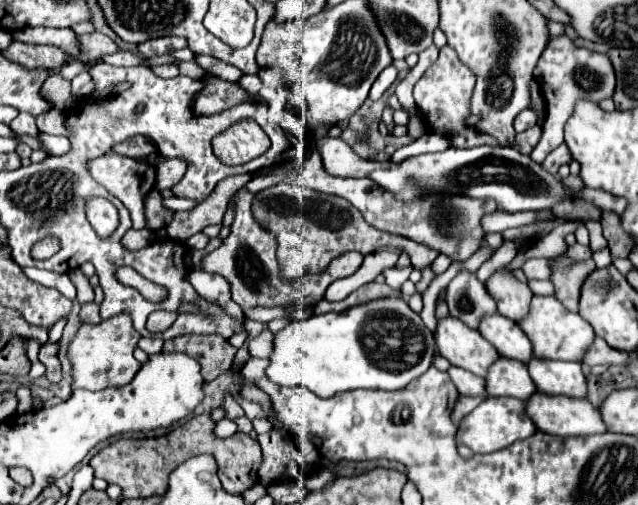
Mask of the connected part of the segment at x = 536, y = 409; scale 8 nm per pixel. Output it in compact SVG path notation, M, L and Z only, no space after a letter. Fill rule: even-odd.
M537 391L529 399L529 415L539 431L555 437L589 437L607 431L601 411L587 399L553 399Z

